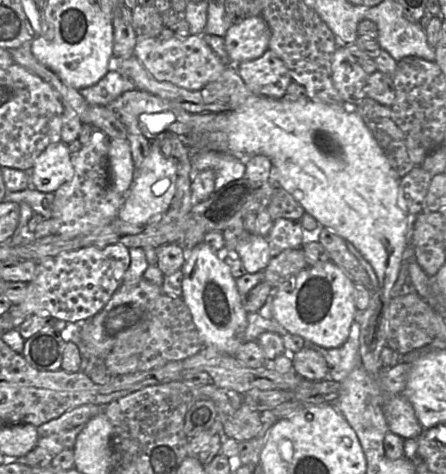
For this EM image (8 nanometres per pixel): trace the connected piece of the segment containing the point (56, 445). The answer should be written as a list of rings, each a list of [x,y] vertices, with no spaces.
[[[94,404],[81,405],[42,424],[37,427],[37,447],[47,450],[52,457],[64,450],[73,449],[80,432],[104,407]]]

